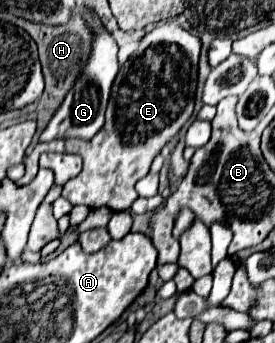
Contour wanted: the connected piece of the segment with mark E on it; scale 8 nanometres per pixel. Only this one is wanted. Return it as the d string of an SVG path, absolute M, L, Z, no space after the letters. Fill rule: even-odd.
M160 24L140 40L140 46L120 68L106 108L106 122L92 140L62 138L46 144L36 144L24 158L26 174L16 180L18 186L32 182L38 173L42 152L70 152L84 160L82 172L68 180L62 196L74 206L84 204L88 208L110 208L114 212L128 210L138 198L134 184L148 174L154 156L178 134L182 124L192 116L196 74L198 74L200 40L174 24ZM138 80L138 86L136 86Z

